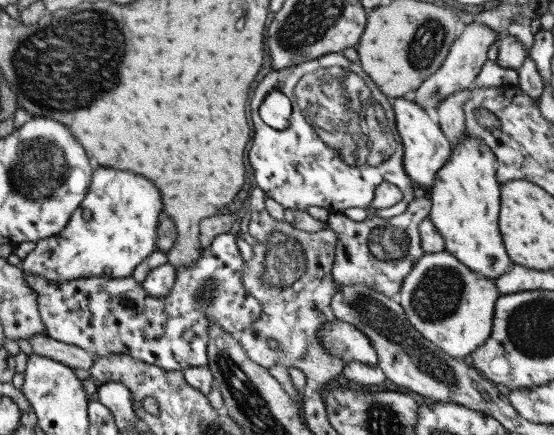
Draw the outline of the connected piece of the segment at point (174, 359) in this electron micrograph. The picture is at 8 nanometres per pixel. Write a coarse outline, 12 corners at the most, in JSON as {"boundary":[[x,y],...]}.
{"boundary":[[231,232],[165,296],[132,276],[24,274],[45,336],[162,370],[261,313]]}

